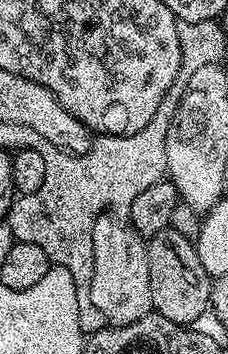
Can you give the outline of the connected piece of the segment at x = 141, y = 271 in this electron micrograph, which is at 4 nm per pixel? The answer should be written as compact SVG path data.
M105 212L94 224L94 280L90 284L90 300L104 313L109 326L134 324L143 314L153 313L150 296L150 264L148 243L127 221L119 222Z

